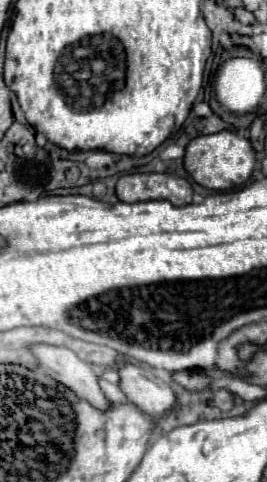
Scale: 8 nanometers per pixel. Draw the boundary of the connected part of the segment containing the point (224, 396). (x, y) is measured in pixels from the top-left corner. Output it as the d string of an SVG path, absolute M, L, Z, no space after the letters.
M218 390L218 392L214 392L214 396L212 396L212 406L220 408L222 412L230 412L232 406L234 406L232 394L230 394L228 390Z

